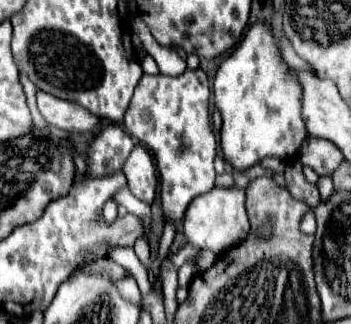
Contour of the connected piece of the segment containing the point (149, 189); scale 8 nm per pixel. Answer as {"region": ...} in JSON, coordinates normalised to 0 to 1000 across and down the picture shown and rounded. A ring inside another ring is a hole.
{"region":[[[390,444],[373,469],[373,481],[362,488],[350,531],[368,556],[368,586],[413,617],[413,623],[436,623],[442,593],[447,593],[447,525],[442,525],[442,500],[425,475],[425,463],[407,444]]]}

